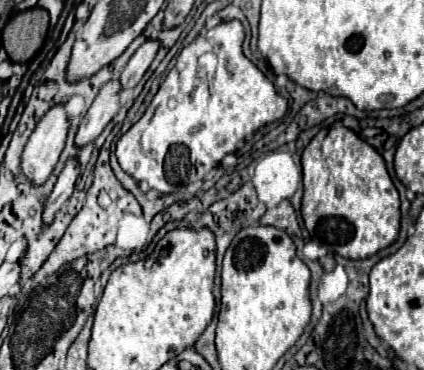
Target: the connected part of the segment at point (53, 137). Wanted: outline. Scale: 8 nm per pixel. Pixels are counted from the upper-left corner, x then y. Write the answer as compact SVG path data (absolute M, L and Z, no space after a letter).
M54 106L32 132L20 160L24 176L40 186L52 174L68 134L68 118L64 106Z

